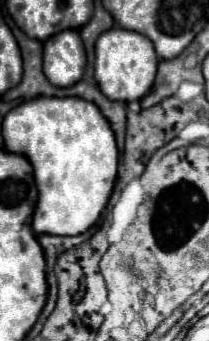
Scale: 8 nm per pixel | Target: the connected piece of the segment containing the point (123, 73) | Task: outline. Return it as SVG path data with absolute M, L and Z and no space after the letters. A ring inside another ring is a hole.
M112 27L104 31L96 41L96 61L94 61L94 77L98 81L100 91L110 101L132 103L150 93L154 77L158 69L158 55L154 51L152 41L136 31L126 31L122 27Z

